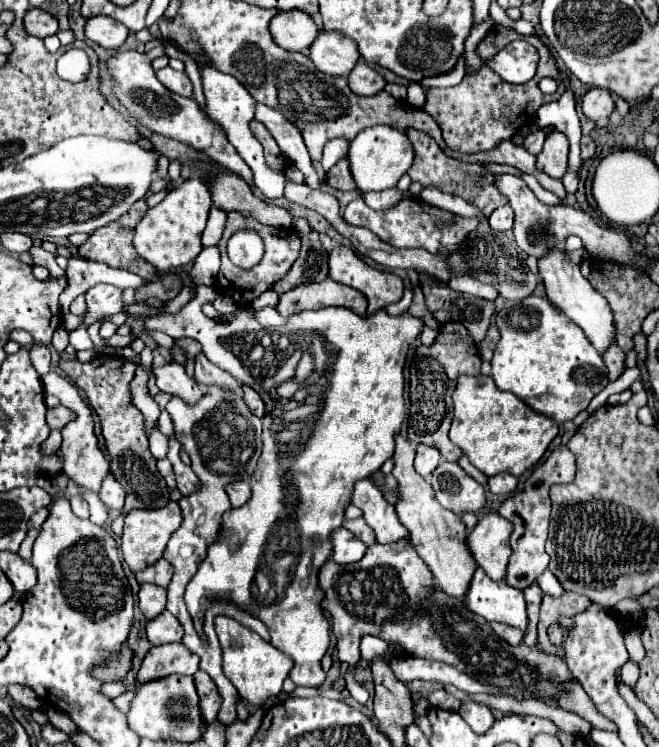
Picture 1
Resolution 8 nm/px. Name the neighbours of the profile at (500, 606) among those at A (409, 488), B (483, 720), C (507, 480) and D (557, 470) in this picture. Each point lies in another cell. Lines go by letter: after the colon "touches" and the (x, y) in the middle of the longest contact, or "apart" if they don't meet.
A: touches (469, 583)
B: apart
C: apart
D: touches (512, 586)

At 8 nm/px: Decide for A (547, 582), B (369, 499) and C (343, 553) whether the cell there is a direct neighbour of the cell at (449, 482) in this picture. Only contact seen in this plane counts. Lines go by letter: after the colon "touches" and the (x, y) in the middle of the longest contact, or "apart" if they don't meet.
A: apart
B: apart
C: apart

